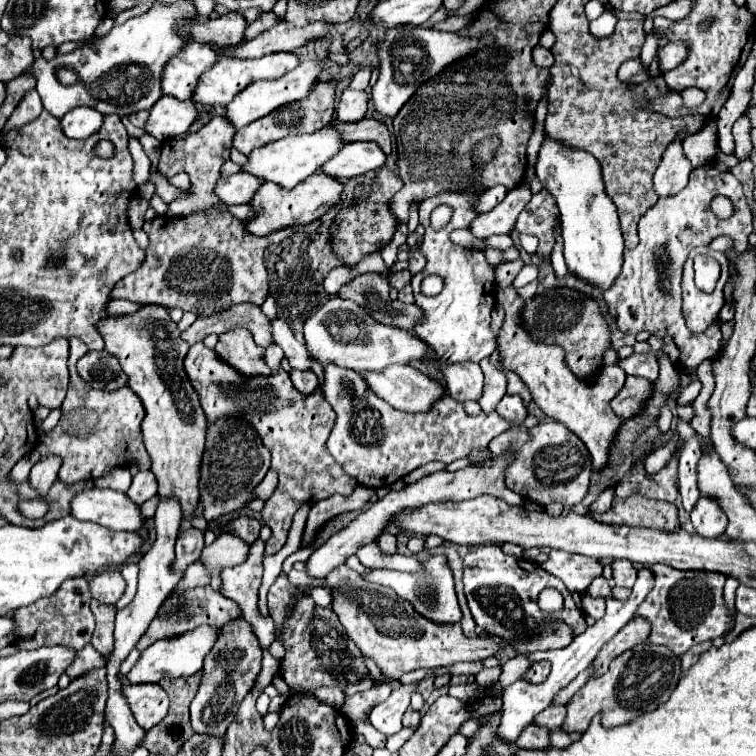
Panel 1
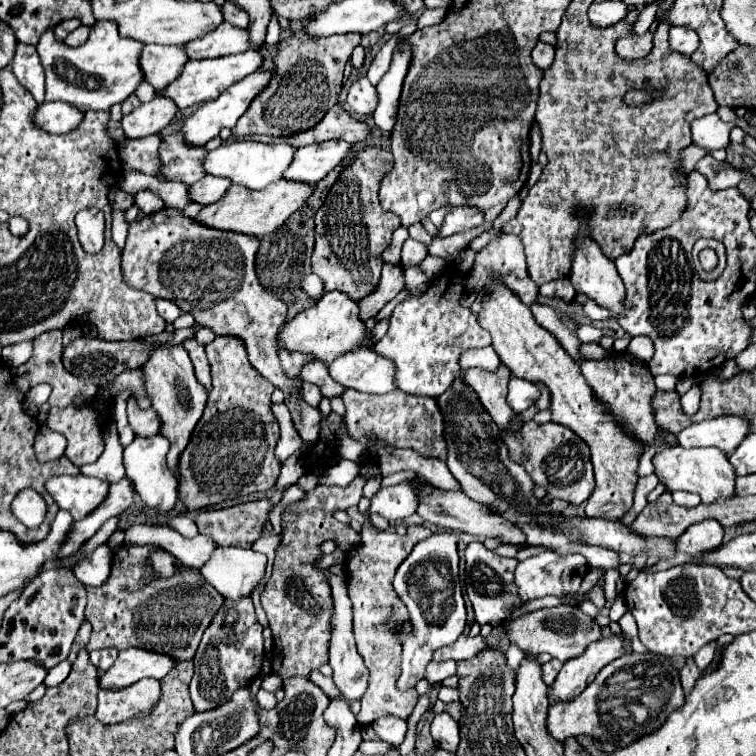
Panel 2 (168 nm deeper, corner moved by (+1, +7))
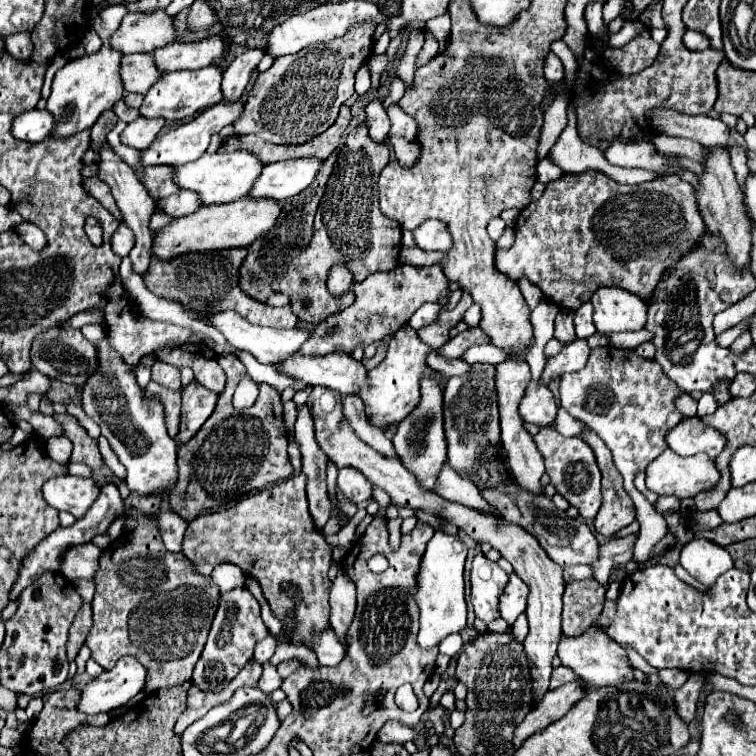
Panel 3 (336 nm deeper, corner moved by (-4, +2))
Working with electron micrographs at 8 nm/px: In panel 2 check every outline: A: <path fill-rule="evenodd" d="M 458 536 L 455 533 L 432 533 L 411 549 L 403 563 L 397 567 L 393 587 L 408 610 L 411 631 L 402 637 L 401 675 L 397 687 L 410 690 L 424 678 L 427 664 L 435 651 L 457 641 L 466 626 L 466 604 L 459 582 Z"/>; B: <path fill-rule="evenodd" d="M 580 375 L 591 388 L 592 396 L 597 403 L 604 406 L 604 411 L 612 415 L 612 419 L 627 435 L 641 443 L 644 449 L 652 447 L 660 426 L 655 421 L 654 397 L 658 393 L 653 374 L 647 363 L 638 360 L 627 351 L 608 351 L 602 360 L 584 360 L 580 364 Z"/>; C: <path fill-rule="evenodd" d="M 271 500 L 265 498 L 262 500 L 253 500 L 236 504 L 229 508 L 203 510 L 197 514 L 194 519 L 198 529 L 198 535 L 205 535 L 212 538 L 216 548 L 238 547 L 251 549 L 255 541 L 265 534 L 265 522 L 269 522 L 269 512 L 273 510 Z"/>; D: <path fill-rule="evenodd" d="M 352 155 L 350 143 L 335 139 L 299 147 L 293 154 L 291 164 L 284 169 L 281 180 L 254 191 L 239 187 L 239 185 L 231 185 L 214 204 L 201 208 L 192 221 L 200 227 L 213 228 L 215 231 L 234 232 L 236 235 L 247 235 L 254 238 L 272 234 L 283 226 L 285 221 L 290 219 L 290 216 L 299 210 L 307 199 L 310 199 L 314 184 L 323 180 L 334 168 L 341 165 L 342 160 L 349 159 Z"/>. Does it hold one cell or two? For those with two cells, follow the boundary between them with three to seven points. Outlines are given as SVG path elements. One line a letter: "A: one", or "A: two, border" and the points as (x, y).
A: one
B: one
C: one
D: two, border (282, 179), (298, 182), (313, 185)

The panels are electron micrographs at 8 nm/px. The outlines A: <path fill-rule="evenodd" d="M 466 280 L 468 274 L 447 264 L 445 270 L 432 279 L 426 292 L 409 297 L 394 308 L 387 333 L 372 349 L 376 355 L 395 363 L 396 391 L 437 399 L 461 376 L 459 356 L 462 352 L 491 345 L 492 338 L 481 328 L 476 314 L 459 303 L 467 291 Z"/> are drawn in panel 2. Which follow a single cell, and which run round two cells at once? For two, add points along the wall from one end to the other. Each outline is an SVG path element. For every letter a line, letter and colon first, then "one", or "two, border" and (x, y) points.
A: one

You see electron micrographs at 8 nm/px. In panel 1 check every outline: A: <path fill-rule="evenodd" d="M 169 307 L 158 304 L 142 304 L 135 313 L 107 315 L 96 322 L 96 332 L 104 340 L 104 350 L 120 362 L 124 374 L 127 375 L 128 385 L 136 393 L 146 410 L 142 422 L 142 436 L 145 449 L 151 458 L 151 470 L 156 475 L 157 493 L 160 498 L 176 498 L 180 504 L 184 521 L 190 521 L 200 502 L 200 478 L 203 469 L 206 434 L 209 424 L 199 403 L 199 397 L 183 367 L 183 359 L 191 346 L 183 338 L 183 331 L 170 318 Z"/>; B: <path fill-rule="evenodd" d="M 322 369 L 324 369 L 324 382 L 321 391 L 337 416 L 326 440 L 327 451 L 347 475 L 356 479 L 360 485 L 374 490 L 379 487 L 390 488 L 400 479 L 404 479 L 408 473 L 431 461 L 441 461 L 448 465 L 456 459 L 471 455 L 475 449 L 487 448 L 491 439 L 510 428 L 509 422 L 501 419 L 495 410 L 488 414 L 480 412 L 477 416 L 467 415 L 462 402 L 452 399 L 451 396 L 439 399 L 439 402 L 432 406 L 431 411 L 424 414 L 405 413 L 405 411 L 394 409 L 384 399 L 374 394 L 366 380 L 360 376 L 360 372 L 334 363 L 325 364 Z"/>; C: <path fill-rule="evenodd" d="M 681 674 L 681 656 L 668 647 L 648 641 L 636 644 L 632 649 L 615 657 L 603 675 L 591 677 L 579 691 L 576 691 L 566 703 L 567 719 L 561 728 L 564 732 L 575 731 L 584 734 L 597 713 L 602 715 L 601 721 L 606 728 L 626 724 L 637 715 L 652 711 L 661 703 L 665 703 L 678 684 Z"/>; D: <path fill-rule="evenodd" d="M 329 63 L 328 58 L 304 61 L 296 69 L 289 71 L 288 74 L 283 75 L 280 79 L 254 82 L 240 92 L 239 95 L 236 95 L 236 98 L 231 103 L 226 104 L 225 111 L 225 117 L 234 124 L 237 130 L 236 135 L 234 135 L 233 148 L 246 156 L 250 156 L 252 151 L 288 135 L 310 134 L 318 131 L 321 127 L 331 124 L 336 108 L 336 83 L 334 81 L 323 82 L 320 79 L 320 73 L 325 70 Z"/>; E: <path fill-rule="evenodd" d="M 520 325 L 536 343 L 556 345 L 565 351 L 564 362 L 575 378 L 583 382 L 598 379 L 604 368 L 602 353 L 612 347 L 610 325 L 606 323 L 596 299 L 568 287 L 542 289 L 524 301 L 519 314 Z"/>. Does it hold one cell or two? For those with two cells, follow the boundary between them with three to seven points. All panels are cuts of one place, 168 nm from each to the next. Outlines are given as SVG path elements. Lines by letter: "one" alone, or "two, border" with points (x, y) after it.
A: one
B: one
C: one
D: two, border (320, 79), (301, 101), (282, 105), (237, 130)
E: one

